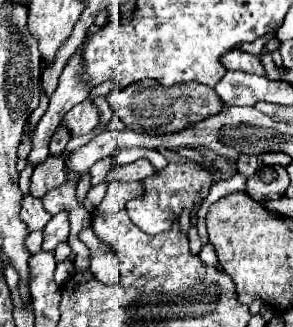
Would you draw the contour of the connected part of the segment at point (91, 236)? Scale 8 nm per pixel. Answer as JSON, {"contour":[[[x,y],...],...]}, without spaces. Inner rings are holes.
{"contour":[[[85,228],[79,232],[79,240],[91,250],[91,274],[101,280],[103,284],[115,286],[121,280],[119,274],[119,260],[113,252],[113,248],[107,248],[91,228]]]}

